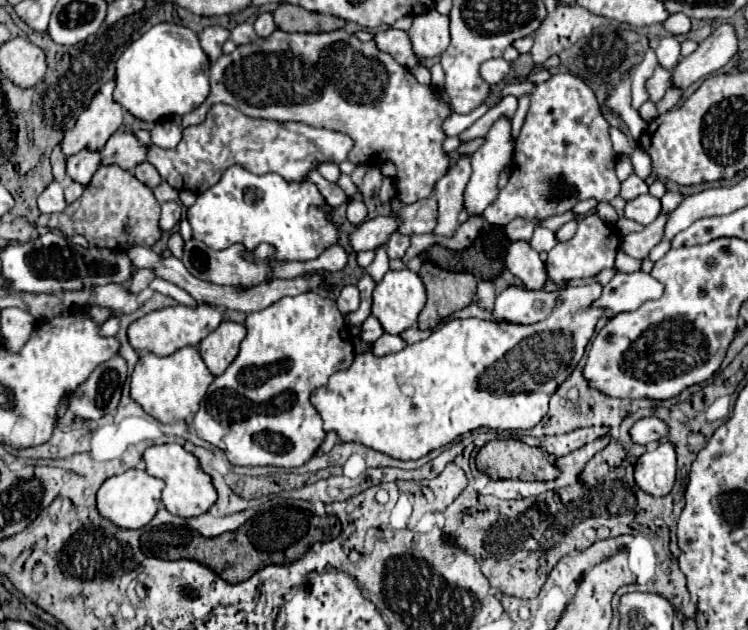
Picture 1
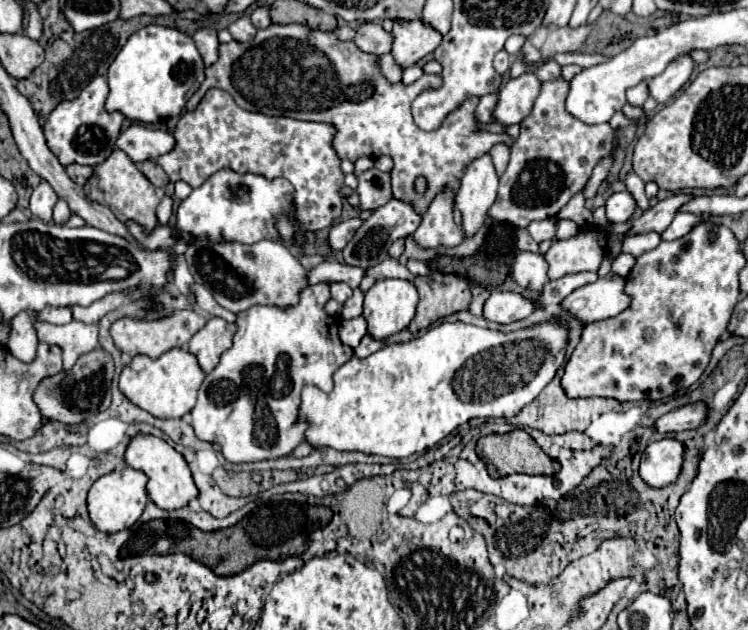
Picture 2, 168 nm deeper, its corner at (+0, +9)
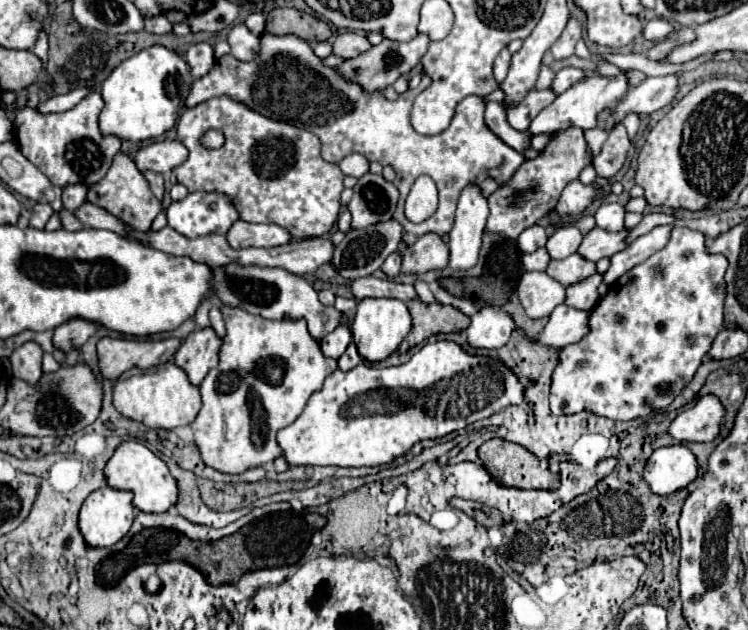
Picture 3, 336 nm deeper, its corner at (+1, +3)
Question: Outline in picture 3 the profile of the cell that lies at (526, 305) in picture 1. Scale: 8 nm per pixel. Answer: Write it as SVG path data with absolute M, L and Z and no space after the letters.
M485 306L481 312L477 312L471 318L467 332L467 344L475 350L487 348L497 350L503 344L507 344L515 324L509 314L505 314L501 308Z

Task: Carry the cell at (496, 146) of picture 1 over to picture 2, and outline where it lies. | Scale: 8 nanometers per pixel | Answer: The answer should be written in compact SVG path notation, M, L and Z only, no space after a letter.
M484 154L466 168L456 194L456 208L462 212L462 228L466 236L472 236L482 226L496 194L498 174L492 166L490 154Z

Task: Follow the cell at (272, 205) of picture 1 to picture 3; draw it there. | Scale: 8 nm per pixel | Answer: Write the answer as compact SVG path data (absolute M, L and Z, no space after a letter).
M215 192L187 194L183 200L171 202L165 214L167 226L171 226L175 232L187 238L205 236L211 232L227 234L231 224L239 220L239 212L227 200L227 196Z

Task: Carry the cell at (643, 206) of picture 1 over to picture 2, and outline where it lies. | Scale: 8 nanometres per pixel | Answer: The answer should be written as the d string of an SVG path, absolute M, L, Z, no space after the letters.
M618 192L612 194L606 202L606 216L610 222L624 222L628 218L632 218L632 214L636 212L636 200L632 198L632 194L628 192Z

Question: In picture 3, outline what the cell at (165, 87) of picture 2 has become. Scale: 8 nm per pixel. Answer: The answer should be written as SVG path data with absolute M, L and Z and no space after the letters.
M151 46L127 58L101 86L105 108L99 116L99 128L103 136L117 136L129 142L163 136L175 126L191 84L193 76L189 74L187 62L163 46Z

